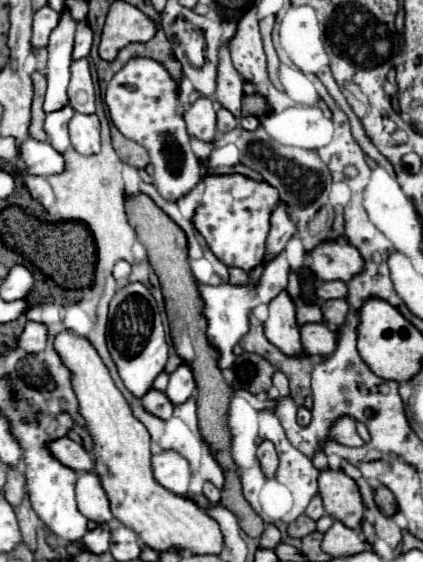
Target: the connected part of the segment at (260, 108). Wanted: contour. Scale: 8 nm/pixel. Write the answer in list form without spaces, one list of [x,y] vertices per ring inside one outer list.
[[[254,93],[254,95],[246,95],[242,101],[242,115],[256,115],[262,117],[264,113],[268,113],[268,103],[262,95]]]

